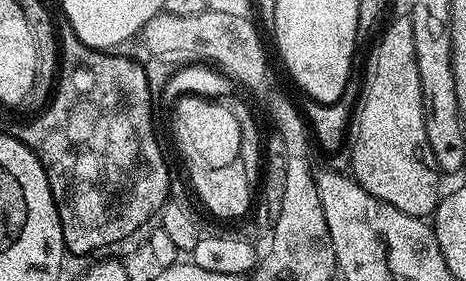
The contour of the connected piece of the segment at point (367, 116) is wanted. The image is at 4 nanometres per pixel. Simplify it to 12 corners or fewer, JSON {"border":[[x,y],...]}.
{"border":[[411,17],[368,58],[347,145],[370,196],[427,219],[426,91]]}

